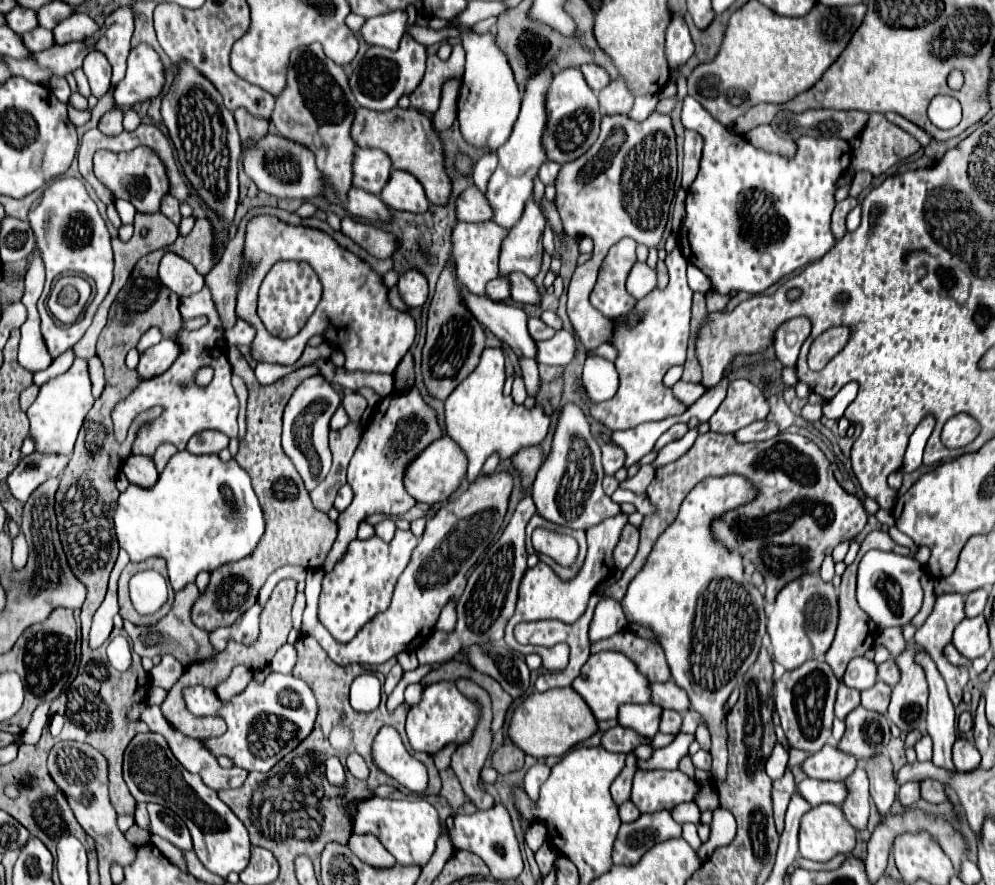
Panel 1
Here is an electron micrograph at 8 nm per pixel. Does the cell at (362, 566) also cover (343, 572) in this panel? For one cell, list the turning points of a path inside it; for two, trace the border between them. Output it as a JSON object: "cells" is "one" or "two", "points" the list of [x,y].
{"cells":"one","points":[[352,568]]}

